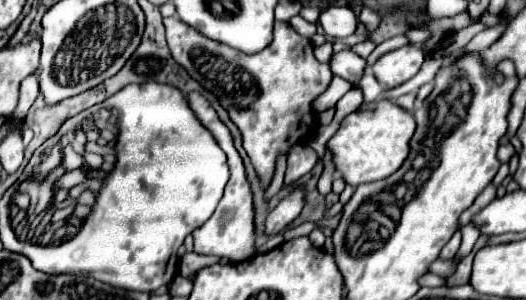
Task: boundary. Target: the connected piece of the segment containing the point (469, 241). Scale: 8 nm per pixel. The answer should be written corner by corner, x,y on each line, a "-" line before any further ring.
470,222
466,226
460,229
462,234
462,243
454,257
455,260
460,262
462,258
465,258
472,251
477,239
480,236
480,231
475,227
475,225

